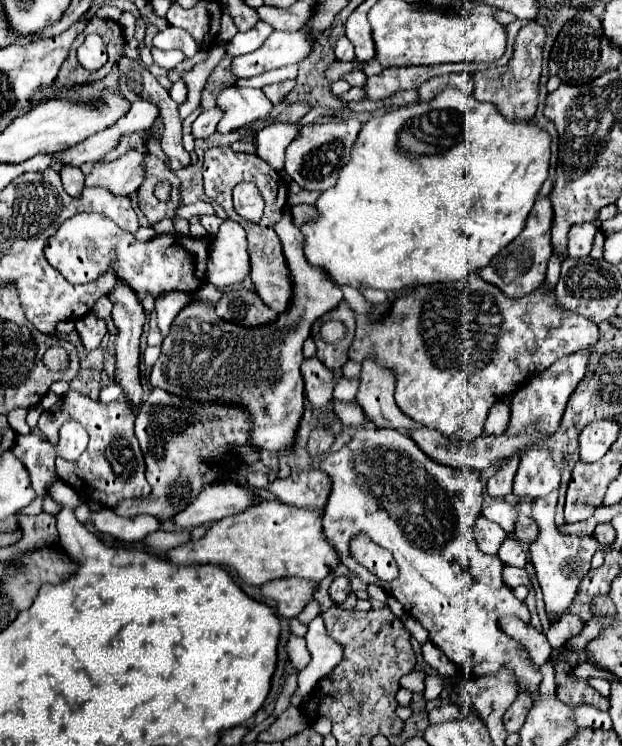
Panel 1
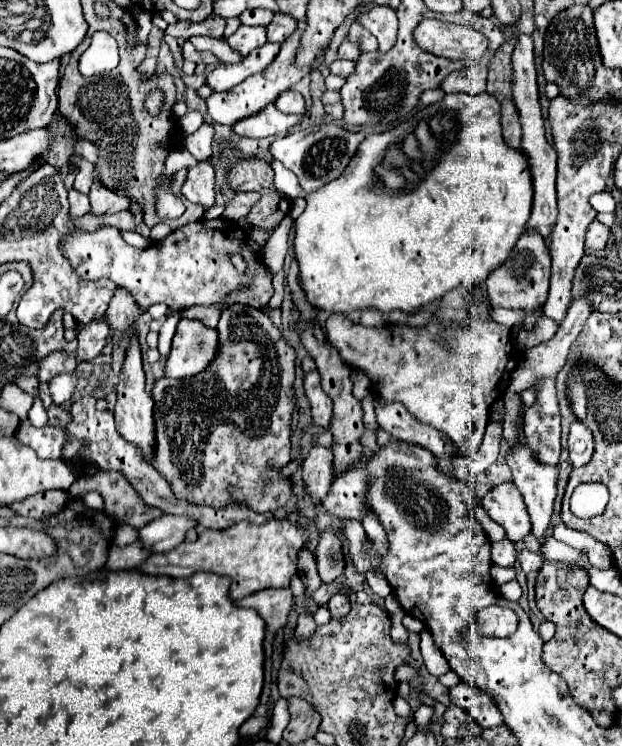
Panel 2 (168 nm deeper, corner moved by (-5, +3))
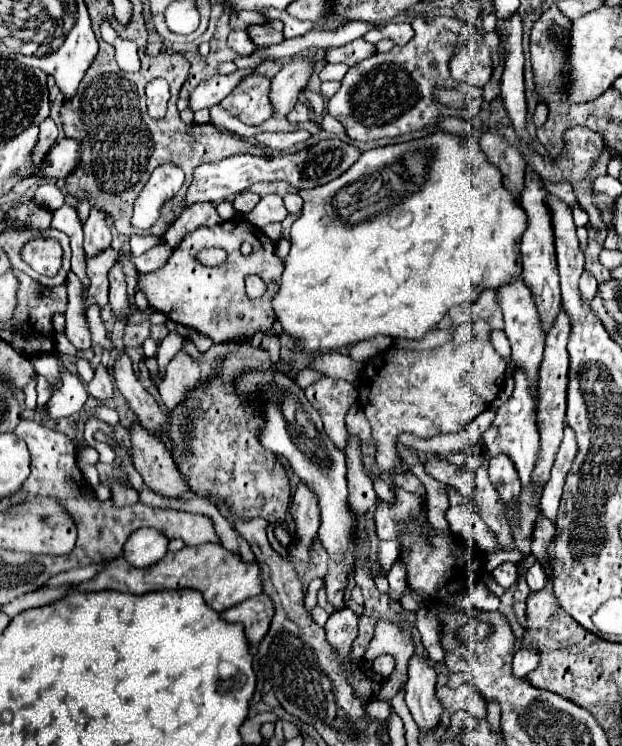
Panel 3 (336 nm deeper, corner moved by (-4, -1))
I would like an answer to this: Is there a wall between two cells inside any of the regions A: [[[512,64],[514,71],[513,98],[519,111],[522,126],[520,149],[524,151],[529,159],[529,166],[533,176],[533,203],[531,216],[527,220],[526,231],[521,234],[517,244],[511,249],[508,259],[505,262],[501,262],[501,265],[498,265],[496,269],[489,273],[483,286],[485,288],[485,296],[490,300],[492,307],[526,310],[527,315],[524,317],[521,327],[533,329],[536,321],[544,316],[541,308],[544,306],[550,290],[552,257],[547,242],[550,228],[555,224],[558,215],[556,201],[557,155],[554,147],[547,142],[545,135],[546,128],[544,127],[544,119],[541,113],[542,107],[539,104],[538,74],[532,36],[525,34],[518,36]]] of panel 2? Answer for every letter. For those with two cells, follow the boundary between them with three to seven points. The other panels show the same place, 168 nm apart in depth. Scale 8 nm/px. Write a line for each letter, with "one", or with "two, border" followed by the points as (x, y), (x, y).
A: two, border (527, 229), (529, 227), (535, 228), (546, 243)

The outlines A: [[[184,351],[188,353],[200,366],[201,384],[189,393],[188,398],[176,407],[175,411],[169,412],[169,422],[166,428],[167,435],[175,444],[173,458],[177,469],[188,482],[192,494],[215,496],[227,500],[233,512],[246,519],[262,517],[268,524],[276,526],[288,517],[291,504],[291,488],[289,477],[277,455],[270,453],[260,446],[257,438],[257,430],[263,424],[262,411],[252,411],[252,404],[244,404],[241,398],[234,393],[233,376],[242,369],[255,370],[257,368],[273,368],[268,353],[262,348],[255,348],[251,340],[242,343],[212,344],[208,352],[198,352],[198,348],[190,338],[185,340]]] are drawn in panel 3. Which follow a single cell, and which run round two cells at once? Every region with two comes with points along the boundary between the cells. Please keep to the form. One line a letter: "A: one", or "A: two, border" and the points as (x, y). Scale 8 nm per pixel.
A: one

